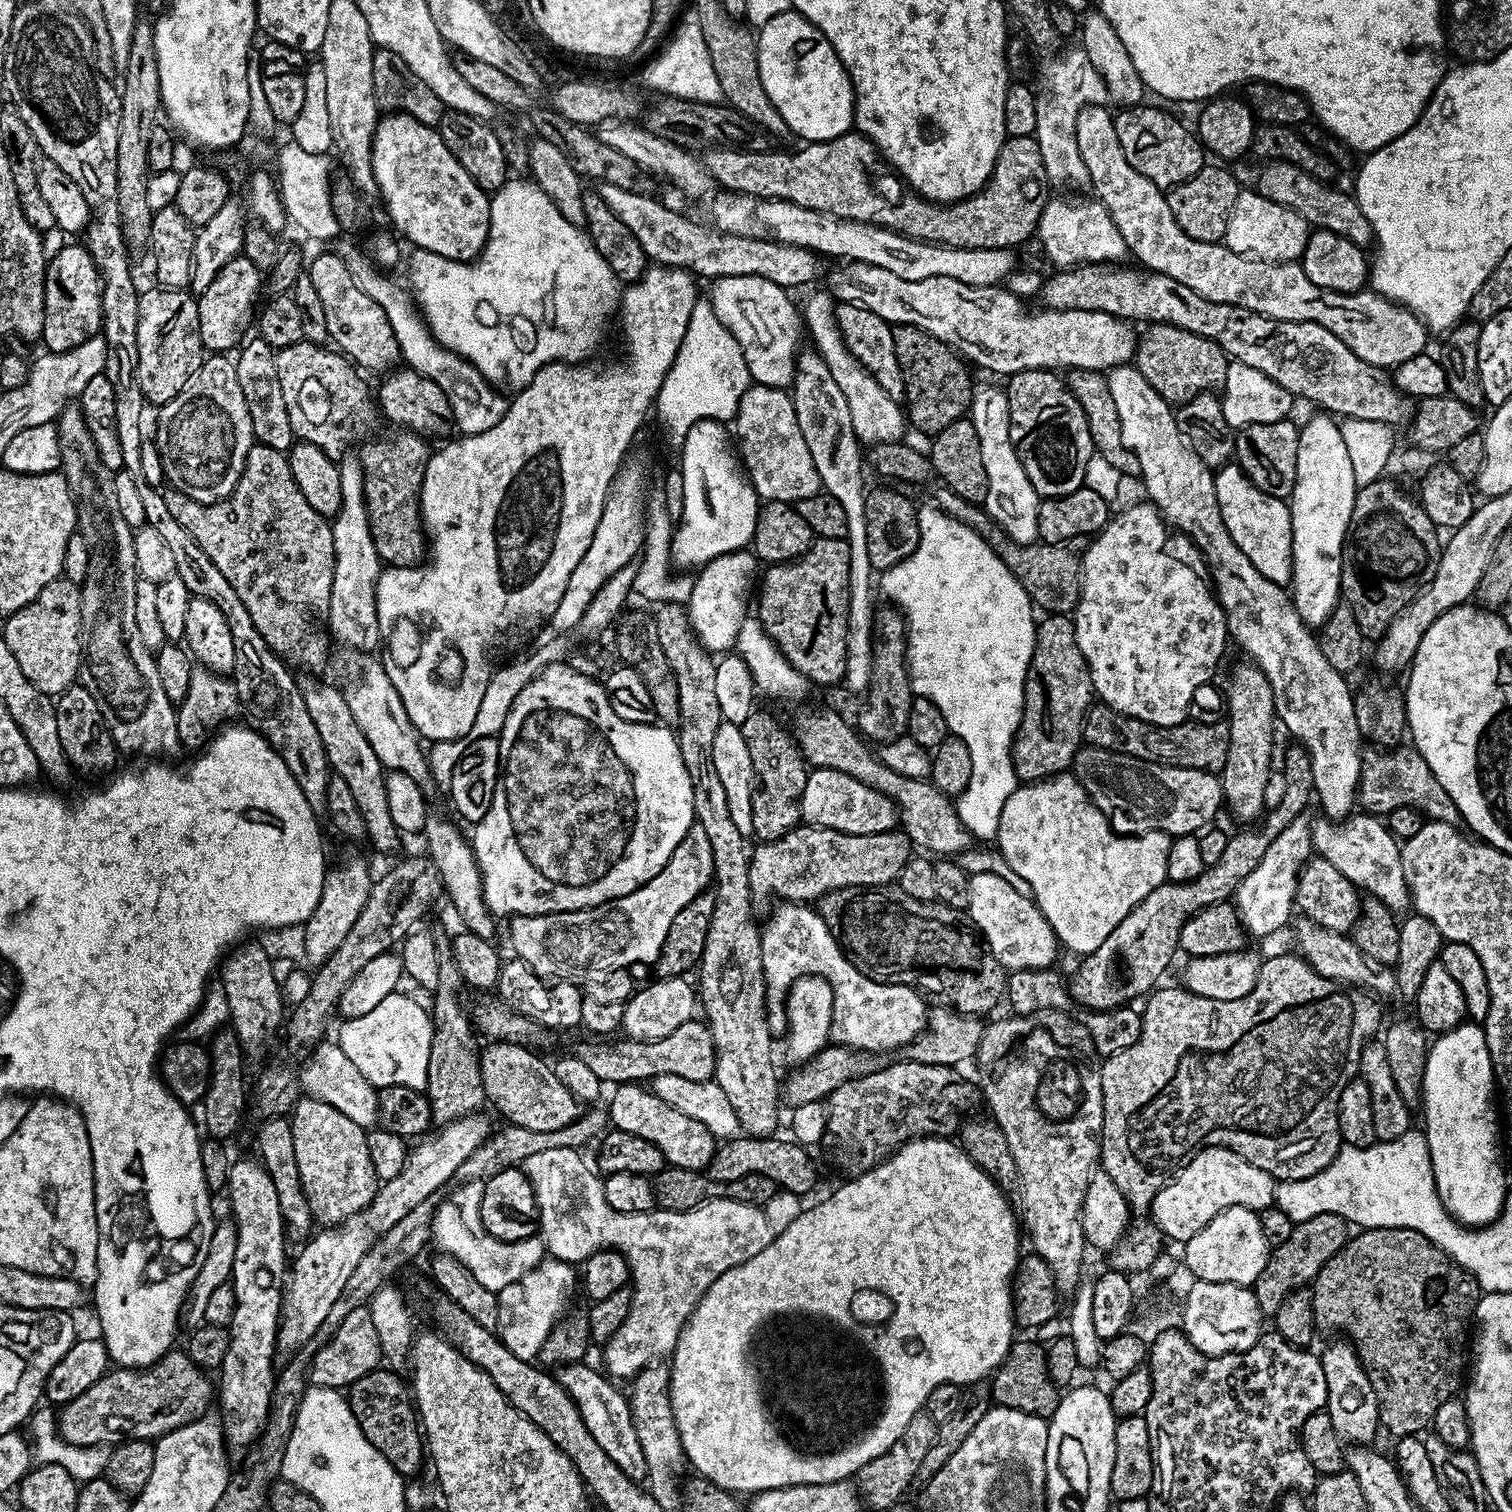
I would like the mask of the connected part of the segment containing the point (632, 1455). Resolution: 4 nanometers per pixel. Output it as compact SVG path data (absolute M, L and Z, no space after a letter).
M588 1362L579 1364L563 1364L555 1369L556 1381L570 1394L574 1406L582 1414L582 1422L594 1442L606 1450L606 1458L626 1474L626 1478L637 1482L647 1481L648 1467L646 1466L646 1454L642 1454L642 1445L638 1443L638 1433L634 1431L634 1418L628 1405L628 1396L620 1393L615 1388L617 1385L599 1367L591 1368Z

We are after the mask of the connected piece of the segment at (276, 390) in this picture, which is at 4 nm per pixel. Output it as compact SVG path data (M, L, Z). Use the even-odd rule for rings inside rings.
M250 340L239 349L240 357L235 357L234 363L238 374L238 386L242 386L242 394L250 410L252 435L255 443L265 444L274 450L287 453L294 443L294 437L290 426L290 414L286 414L286 402L282 398L282 386L278 383L276 352L265 340Z

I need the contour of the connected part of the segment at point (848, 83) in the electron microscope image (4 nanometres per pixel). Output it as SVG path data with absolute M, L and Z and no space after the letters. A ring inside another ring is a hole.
M789 10L778 14L778 18L770 18L766 26L759 29L756 42L758 54L758 70L762 74L762 86L766 86L766 94L770 94L770 102L778 106L778 114L790 126L797 137L805 136L808 142L817 140L833 140L849 131L854 124L854 93L852 80L838 58L834 46L811 22L799 12Z

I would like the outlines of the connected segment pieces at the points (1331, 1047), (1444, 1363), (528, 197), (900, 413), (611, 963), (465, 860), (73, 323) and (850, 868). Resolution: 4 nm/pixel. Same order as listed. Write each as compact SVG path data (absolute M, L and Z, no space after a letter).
M1299 955L1272 956L1265 959L1260 965L1260 973L1256 979L1254 990L1246 994L1246 998L1234 998L1230 1002L1222 1002L1214 998L1202 998L1198 994L1189 992L1183 986L1177 988L1157 987L1143 1001L1142 1036L1130 1050L1122 1050L1118 1054L1107 1057L1100 1068L1100 1081L1102 1082L1102 1098L1104 1099L1104 1125L1100 1131L1099 1163L1126 1198L1129 1209L1133 1213L1147 1213L1152 1207L1152 1200L1164 1185L1180 1171L1192 1157L1201 1152L1203 1148L1229 1148L1234 1154L1246 1158L1258 1170L1266 1170L1266 1174L1275 1176L1277 1181L1305 1180L1322 1170L1326 1170L1336 1161L1342 1141L1340 1127L1338 1126L1338 1098L1342 1090L1351 1080L1357 1079L1360 1071L1360 1055L1364 1045L1373 1039L1372 1036L1381 1031L1380 1008L1377 997L1369 994L1363 988L1354 988L1341 984L1338 980L1328 980L1316 973L1309 966L1307 960Z
M1365 1228L1357 1233L1357 1236L1355 1233L1340 1247L1338 1254L1334 1254L1334 1258L1330 1258L1330 1262L1326 1262L1326 1266L1322 1266L1322 1270L1318 1270L1315 1280L1310 1285L1314 1298L1314 1322L1321 1333L1340 1332L1336 1334L1343 1334L1348 1343L1356 1349L1358 1358L1364 1363L1365 1370L1368 1371L1368 1377L1380 1403L1380 1422L1383 1431L1385 1433L1388 1431L1392 1438L1415 1436L1423 1433L1431 1425L1432 1415L1436 1413L1438 1406L1442 1406L1442 1402L1453 1399L1459 1393L1456 1391L1459 1390L1460 1379L1464 1376L1464 1347L1467 1344L1469 1347L1470 1344L1470 1325L1476 1315L1476 1303L1480 1301L1482 1289L1467 1269L1456 1263L1452 1257L1447 1256L1441 1248L1434 1246L1434 1242L1430 1242L1430 1238L1418 1234L1418 1230Z
M510 178L494 193L491 193L488 205L490 206L490 230L488 231L488 241L484 243L484 248L480 251L475 260L451 260L442 258L433 252L423 250L413 251L412 261L408 264L408 280L411 295L414 297L415 305L424 323L428 325L434 339L442 347L450 349L454 354L468 360L478 371L489 381L489 383L500 390L519 390L528 387L528 383L542 370L542 366L555 364L557 362L584 362L596 352L596 347L600 344L600 339L604 336L604 331L608 328L608 319L617 315L622 295L622 282L606 266L606 258L598 254L598 250L592 245L592 241L579 227L571 225L559 213L558 206L548 197L538 184L529 182L524 178Z
M827 291L816 292L808 301L802 304L802 324L812 335L814 348L819 352L830 370L831 377L838 384L838 389L845 395L846 404L849 406L853 432L861 445L869 446L878 443L894 443L905 439L906 412L903 407L878 382L844 345L840 327L836 325L836 304Z
M693 823L670 862L638 890L593 908L545 916L511 917L512 948L516 951L513 953L529 964L537 976L581 986L595 984L619 968L631 969L632 964L652 966L659 957L674 916L713 880L712 851L706 830Z
M430 812L425 820L422 831L426 838L427 853L433 860L439 876L442 878L445 895L450 898L455 910L462 918L463 927L479 937L493 939L496 930L495 917L485 906L484 889L481 882L480 868L477 866L476 856L472 852L471 843L466 836L456 828L455 824L448 819Z
M68 242L47 261L44 270L43 347L50 352L64 352L80 346L101 331L100 272L83 243Z
M797 826L782 838L755 845L748 861L749 887L753 897L777 896L777 901L816 902L827 892L839 888L882 888L899 881L906 862L914 855L914 845L903 831L893 830L878 834L846 834L829 828Z

